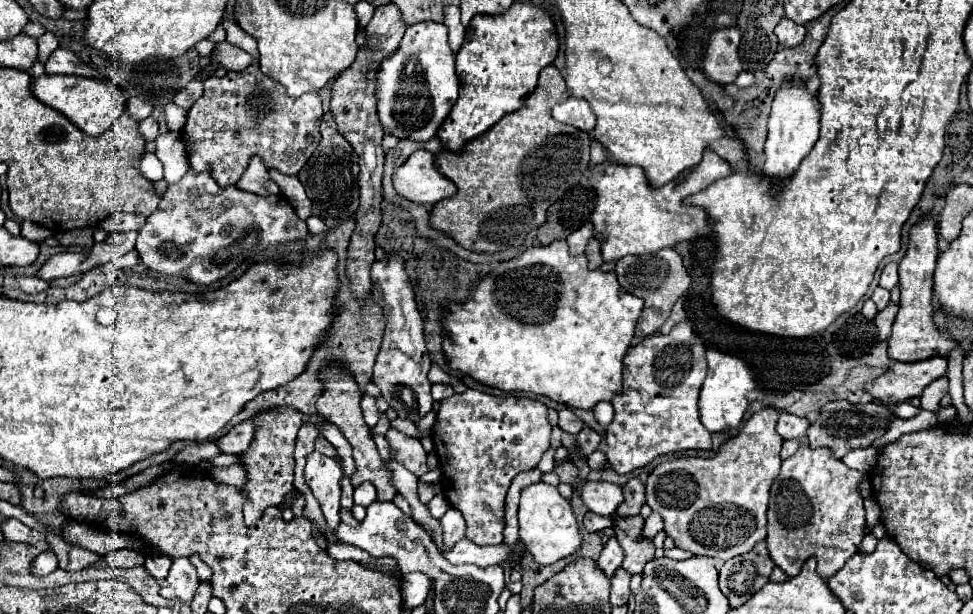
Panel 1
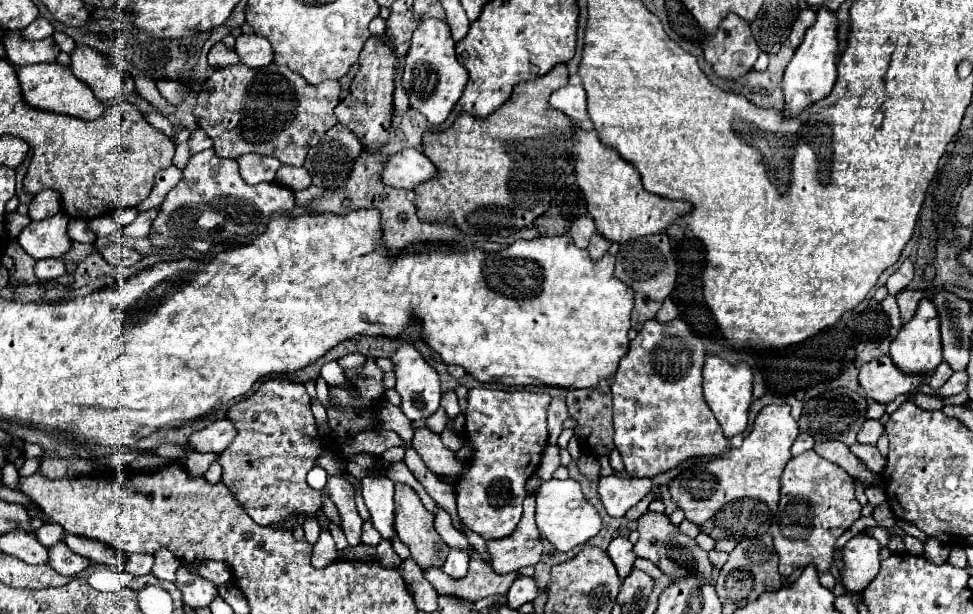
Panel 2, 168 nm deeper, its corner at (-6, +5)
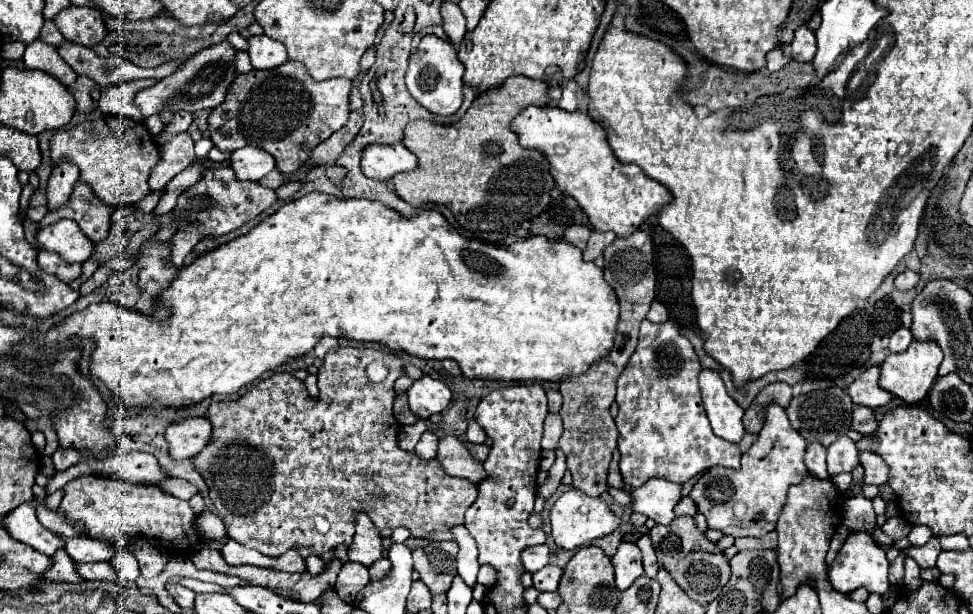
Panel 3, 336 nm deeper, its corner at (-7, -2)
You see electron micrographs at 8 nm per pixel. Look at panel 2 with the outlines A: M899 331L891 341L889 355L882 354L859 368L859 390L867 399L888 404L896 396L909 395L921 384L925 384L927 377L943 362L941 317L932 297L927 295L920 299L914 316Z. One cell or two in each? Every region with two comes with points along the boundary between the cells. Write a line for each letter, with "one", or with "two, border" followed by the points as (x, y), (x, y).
A: two, border (889, 355), (892, 361), (904, 371), (908, 373), (921, 372), (928, 375)

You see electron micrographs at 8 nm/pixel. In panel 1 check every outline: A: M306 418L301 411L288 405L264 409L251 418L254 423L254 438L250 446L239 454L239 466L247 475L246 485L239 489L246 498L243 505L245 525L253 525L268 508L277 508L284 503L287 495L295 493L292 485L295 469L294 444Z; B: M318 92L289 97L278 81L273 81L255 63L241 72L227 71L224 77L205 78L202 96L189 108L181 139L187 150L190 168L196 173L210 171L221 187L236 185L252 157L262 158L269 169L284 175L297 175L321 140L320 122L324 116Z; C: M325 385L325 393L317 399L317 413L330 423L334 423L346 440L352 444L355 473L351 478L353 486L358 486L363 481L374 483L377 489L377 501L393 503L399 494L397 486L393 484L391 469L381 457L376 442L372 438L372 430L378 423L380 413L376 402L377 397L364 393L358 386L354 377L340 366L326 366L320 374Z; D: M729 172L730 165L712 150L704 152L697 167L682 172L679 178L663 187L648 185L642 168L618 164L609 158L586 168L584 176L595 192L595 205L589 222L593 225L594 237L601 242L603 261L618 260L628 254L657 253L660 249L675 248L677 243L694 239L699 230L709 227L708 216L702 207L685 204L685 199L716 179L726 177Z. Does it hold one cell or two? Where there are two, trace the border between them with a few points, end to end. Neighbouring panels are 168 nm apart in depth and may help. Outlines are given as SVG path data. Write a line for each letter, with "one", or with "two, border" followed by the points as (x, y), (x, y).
A: one
B: one
C: two, border (363, 392), (360, 398), (360, 408), (363, 421), (371, 430)
D: one

